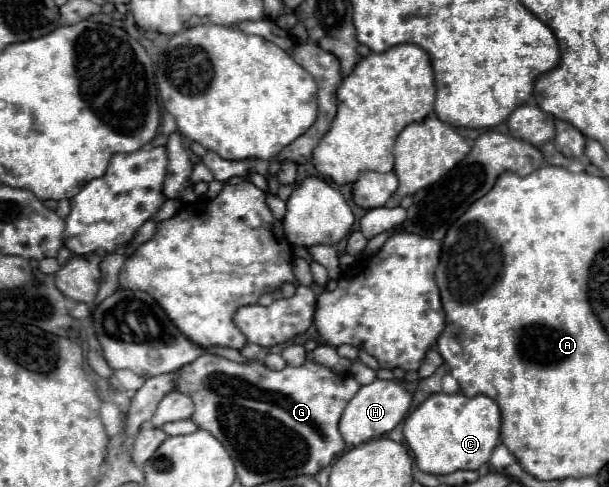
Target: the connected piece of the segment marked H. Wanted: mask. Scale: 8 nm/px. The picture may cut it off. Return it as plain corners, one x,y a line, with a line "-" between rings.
375,378
371,384
361,386
359,392
345,406
345,412
339,422
341,436
349,446
359,446
363,442
369,442
371,438
391,432
407,416
409,408
411,408
411,394
407,392
405,386
401,386
401,382

